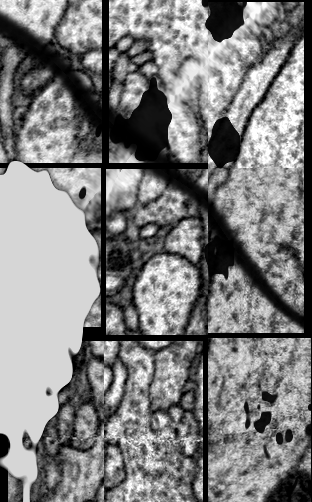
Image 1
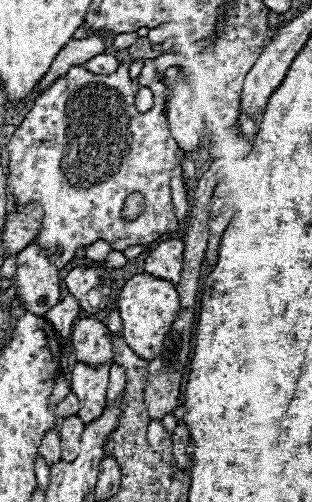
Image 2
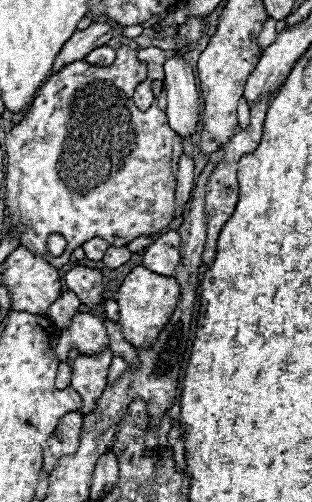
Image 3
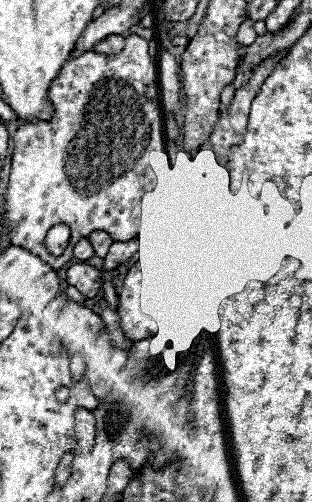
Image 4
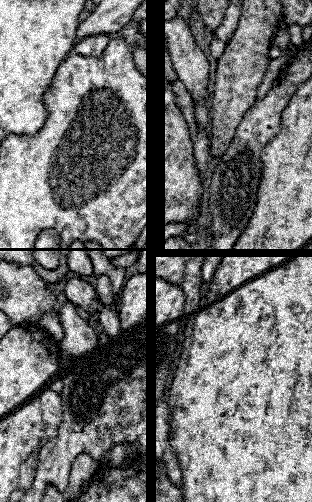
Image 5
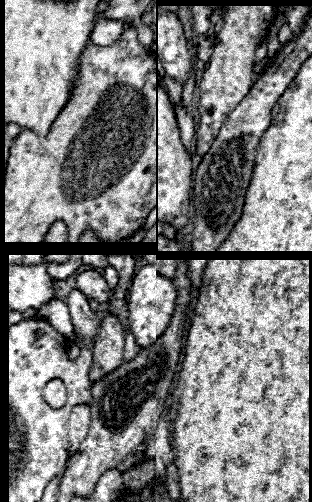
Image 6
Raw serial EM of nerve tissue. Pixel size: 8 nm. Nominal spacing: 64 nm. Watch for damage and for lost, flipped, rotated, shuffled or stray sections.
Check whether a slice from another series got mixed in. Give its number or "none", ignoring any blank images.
none

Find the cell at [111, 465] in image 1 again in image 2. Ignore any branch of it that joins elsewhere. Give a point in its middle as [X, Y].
[109, 484]

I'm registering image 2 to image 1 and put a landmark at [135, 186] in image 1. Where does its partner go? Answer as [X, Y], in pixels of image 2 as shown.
[114, 214]

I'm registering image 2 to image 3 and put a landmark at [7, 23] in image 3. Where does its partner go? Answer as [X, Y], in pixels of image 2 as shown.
[8, 28]

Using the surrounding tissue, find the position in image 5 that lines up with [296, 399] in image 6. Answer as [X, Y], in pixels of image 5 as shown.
[291, 386]

